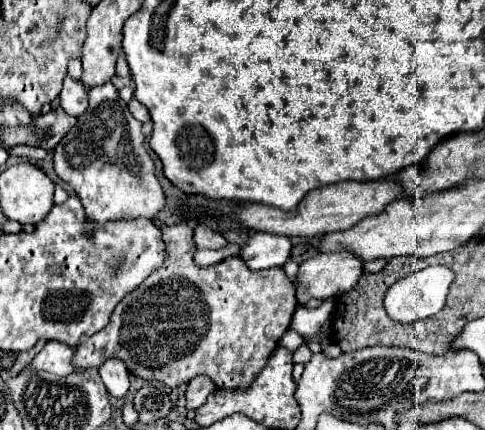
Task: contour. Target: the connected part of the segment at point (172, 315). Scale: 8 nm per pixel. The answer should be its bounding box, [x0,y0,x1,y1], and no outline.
[75,223,297,389]

